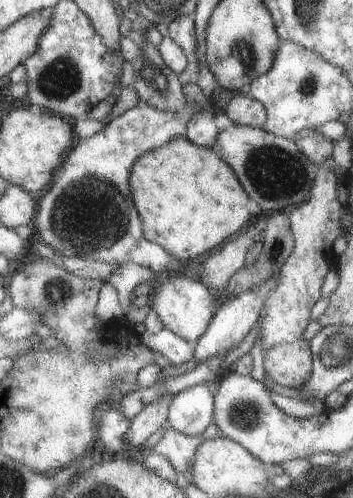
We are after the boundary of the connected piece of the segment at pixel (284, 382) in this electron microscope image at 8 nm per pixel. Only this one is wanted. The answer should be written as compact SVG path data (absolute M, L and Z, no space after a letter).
M300 338L291 344L276 344L263 353L263 371L278 385L300 388L307 380L311 370L312 360L308 341Z

